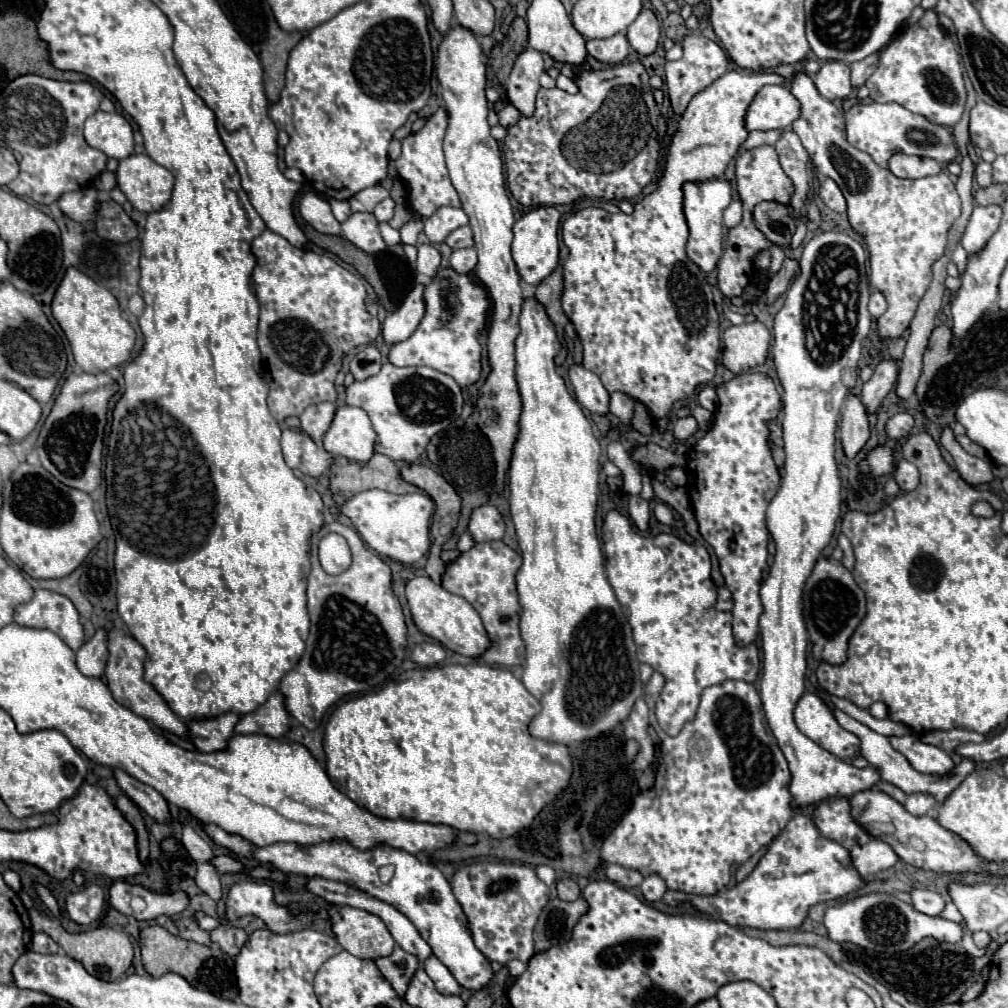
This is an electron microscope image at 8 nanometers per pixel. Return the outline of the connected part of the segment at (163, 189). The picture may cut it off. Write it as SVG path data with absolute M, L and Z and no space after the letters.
M135 153L119 161L117 187L141 213L161 211L173 191L173 173L157 165L149 155Z

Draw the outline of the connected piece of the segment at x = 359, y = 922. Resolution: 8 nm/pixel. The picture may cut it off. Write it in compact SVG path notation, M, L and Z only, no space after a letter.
M331 905L329 913L339 945L351 955L359 959L379 959L383 955L391 955L395 939L383 919L369 911L337 905Z

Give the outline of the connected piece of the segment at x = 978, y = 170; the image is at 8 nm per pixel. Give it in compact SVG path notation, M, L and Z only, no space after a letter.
M979 161L975 167L975 181L979 187L989 187L993 183L991 179L991 165L985 161Z

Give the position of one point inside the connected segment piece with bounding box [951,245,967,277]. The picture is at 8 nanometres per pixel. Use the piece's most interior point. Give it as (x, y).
(959, 257)

